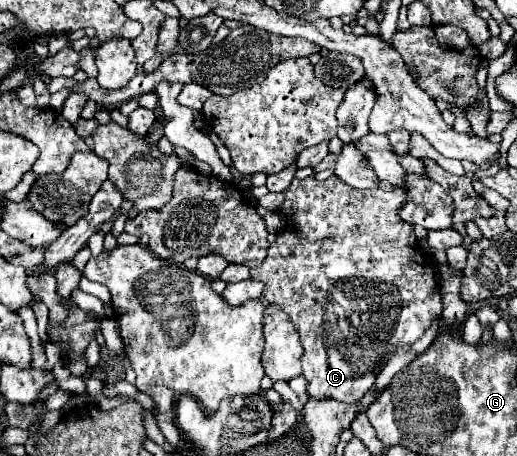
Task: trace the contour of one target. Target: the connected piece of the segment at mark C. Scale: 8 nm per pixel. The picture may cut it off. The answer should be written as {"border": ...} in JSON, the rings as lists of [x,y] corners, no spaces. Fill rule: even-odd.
{"border":[[[310,175],[306,179],[294,179],[292,185],[288,187],[288,191],[284,191],[284,197],[286,199],[280,205],[280,211],[286,215],[286,227],[278,233],[276,241],[268,247],[268,255],[266,255],[264,263],[250,271],[250,277],[264,283],[262,297],[268,303],[278,305],[294,321],[294,325],[300,331],[300,341],[302,341],[302,347],[304,347],[302,375],[308,381],[308,385],[306,385],[308,397],[310,399],[336,399],[336,401],[344,401],[344,403],[356,403],[374,385],[376,375],[382,371],[384,363],[394,355],[394,351],[400,345],[414,343],[418,337],[422,337],[422,333],[432,323],[432,319],[440,317],[442,297],[440,297],[440,289],[438,289],[438,283],[436,283],[436,261],[434,261],[432,255],[422,251],[422,247],[418,245],[418,241],[412,233],[412,225],[408,225],[406,221],[402,221],[398,217],[398,207],[406,199],[406,191],[400,189],[400,187],[390,187],[390,183],[380,181],[378,187],[360,191],[360,189],[348,187],[346,183],[342,183],[334,175],[326,181],[318,181],[318,179],[314,179],[314,175]]]}

